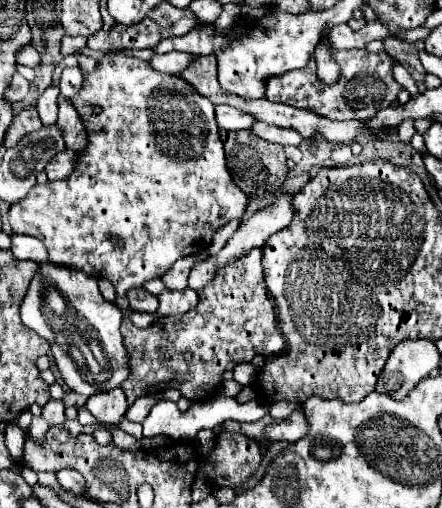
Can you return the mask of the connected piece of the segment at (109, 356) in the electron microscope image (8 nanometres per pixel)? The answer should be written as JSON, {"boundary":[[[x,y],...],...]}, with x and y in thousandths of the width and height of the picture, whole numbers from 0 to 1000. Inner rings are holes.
{"boundary":[[[90,520],[90,535],[72,547],[63,579],[50,594],[50,634],[113,673],[122,713],[145,752],[176,776],[208,780],[267,764],[294,736],[294,693],[285,693],[271,634],[276,614],[262,598],[240,594],[222,571],[222,551],[167,528]],[[109,567],[127,567],[149,591],[149,614],[127,622],[104,594]]]}

